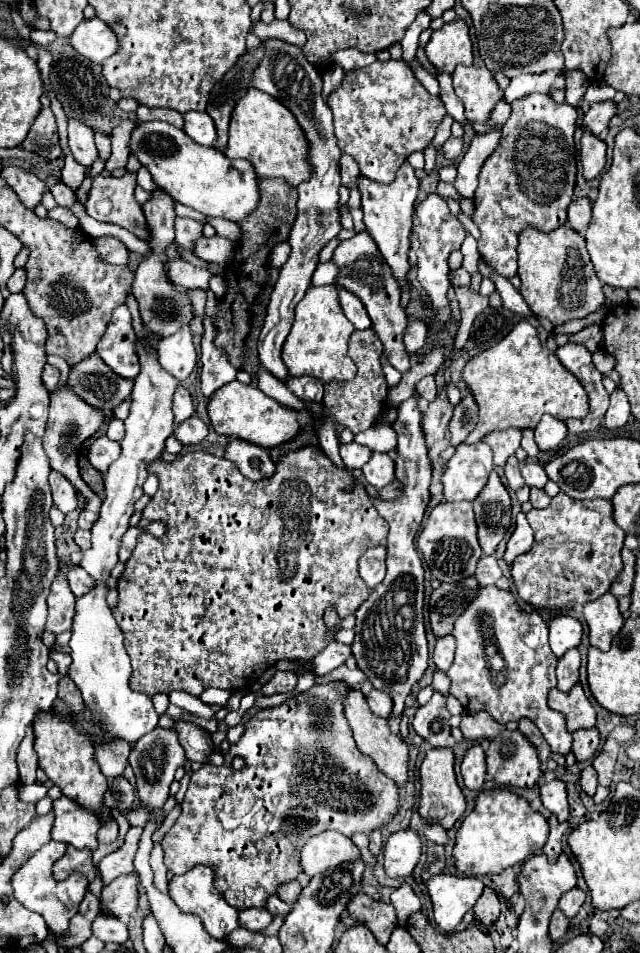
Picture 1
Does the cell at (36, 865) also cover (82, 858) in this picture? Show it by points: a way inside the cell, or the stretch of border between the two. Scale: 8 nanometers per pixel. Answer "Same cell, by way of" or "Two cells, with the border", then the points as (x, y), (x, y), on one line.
Two cells, with the border (66, 845), (65, 855), (53, 864), (52, 875), (54, 879), (62, 882), (71, 877), (72, 873), (79, 873), (85, 876), (88, 883)

